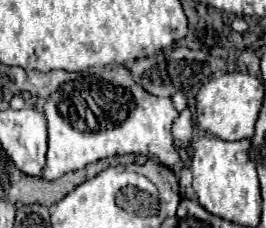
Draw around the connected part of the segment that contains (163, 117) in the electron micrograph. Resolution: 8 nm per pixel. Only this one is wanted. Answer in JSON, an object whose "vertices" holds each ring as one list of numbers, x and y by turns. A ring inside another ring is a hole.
{"vertices":[[126,65,92,69,88,73,82,73,74,81,66,81,64,85,60,85,58,91,54,91,46,99,44,115,48,119,48,155,46,155,46,167,42,173,44,179,56,179,56,177,62,177,64,173,84,169,88,163,94,163,102,157,124,155,124,153,158,155,160,163,170,167,172,171,178,173,184,169,184,163,174,147,174,139,170,133,172,123,178,119,178,111,174,109,174,105,168,97,156,97,156,95,144,91,132,79,132,73]]}

